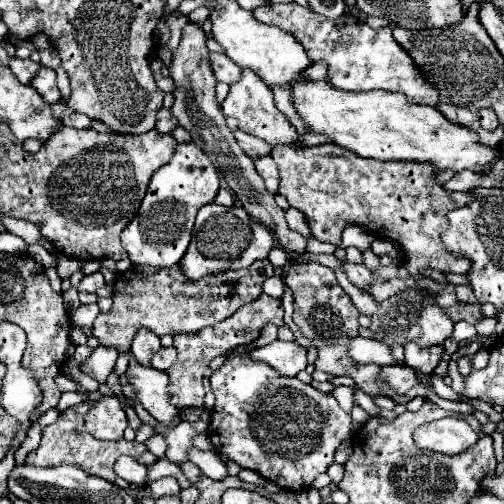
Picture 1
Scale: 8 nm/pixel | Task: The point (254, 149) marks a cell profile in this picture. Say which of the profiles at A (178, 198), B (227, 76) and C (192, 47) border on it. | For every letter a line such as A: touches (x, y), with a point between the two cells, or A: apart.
A: apart
B: apart
C: touches (241, 147)

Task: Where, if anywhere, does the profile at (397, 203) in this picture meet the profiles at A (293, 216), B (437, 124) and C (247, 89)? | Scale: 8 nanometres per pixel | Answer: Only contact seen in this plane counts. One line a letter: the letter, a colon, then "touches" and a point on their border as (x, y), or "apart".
A: touches (304, 217)
B: touches (381, 159)
C: touches (285, 143)

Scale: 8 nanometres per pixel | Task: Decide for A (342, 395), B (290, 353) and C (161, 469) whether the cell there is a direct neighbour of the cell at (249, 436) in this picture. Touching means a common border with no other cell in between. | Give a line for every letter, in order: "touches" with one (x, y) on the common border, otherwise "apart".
A: touches (338, 403)
B: touches (271, 367)
C: apart

